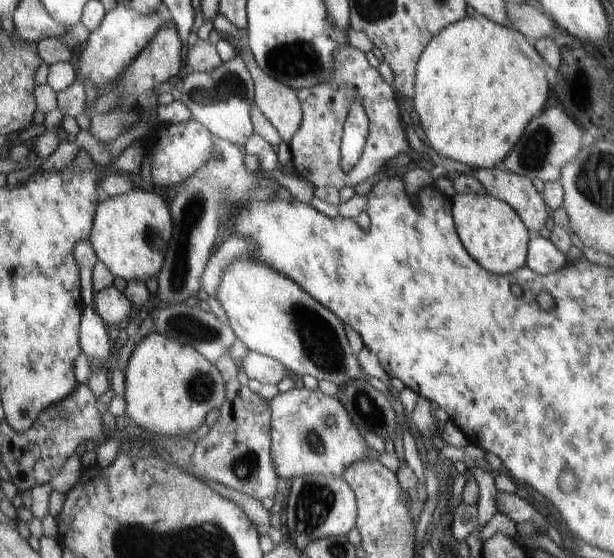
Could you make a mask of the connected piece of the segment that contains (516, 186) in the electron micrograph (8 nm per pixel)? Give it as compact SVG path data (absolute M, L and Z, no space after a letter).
M499 165L491 168L478 168L471 175L482 184L482 187L485 187L486 194L502 200L514 210L514 213L520 218L529 234L537 233L540 227L545 225L545 221L548 219L546 216L546 204L528 178L520 177L501 169Z

